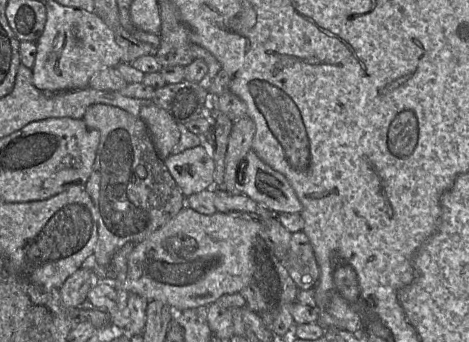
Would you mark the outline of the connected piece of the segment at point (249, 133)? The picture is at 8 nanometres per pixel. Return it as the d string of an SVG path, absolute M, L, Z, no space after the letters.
M245 116L233 122L231 133L228 139L226 156L225 156L225 173L224 173L223 185L221 188L216 188L216 189L224 189L225 191L235 195L243 194L242 186L243 186L243 178L244 178L243 175L244 162L248 151L252 149L252 141L253 141L254 134L255 134L255 124L249 116Z

